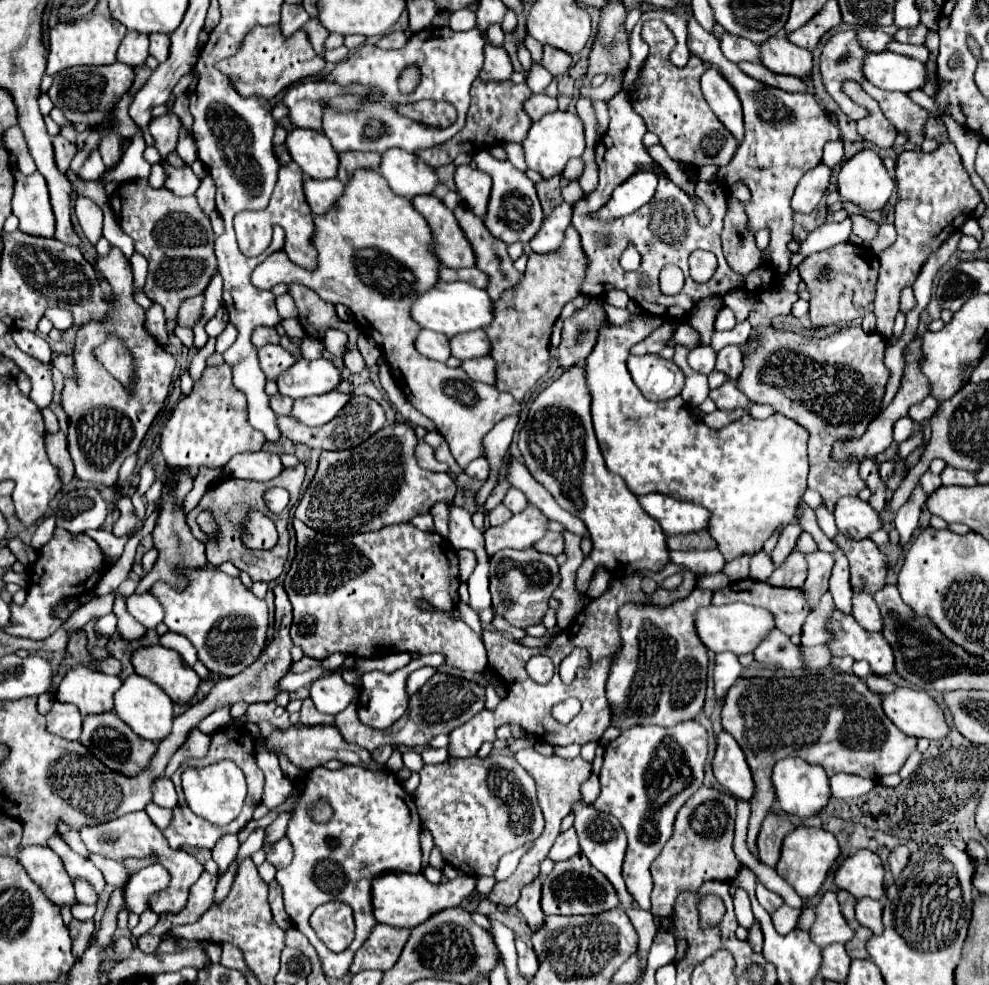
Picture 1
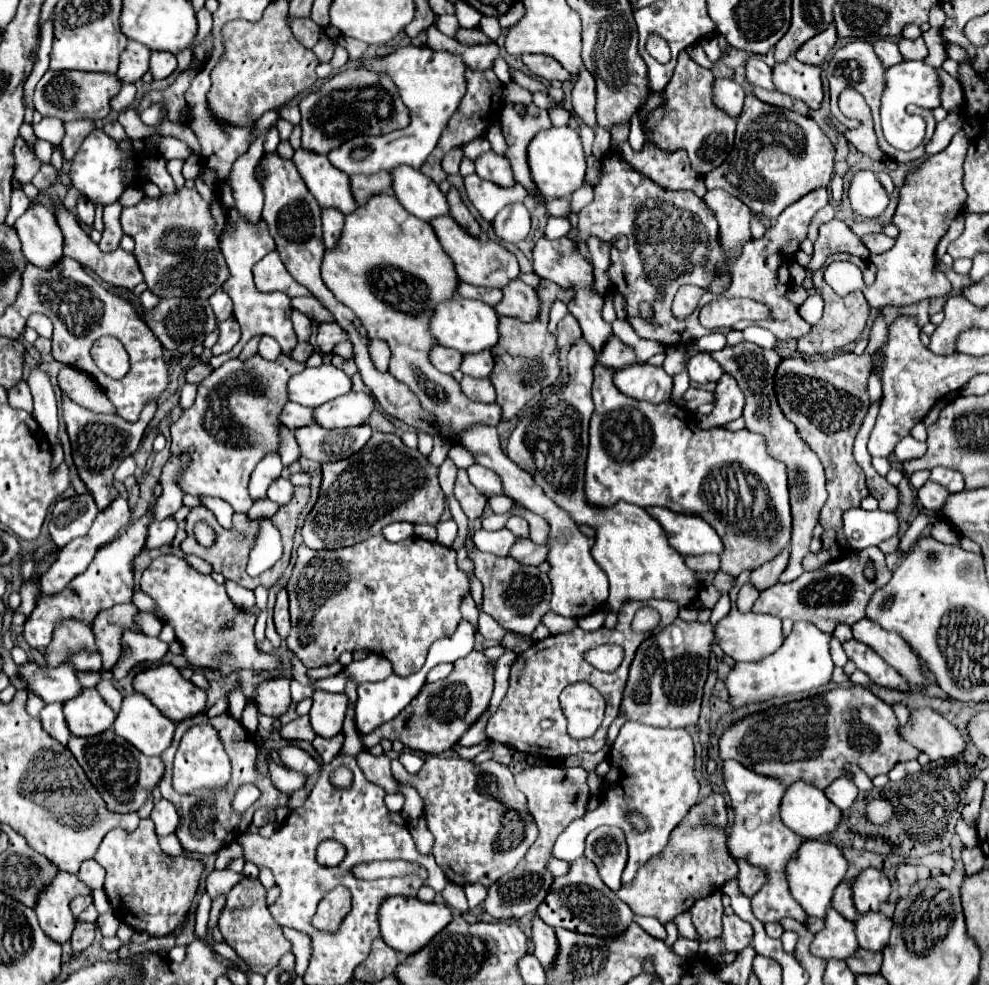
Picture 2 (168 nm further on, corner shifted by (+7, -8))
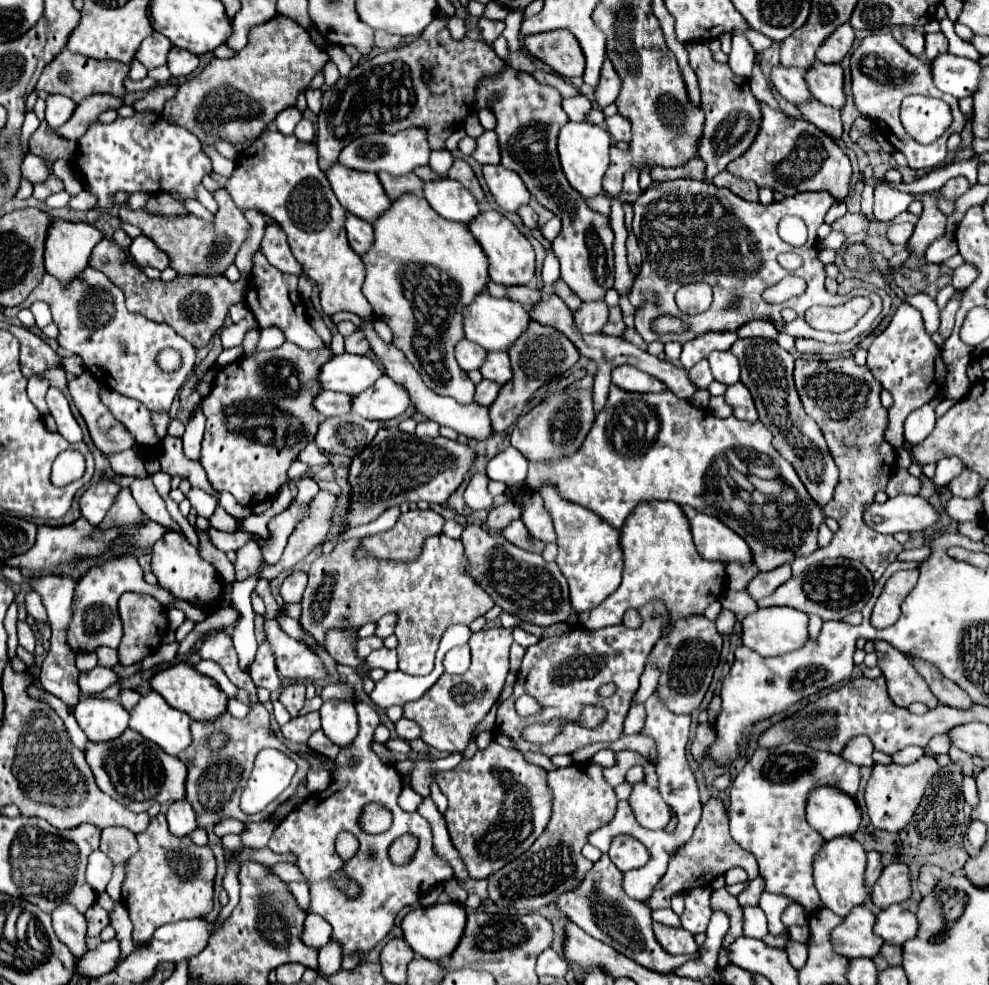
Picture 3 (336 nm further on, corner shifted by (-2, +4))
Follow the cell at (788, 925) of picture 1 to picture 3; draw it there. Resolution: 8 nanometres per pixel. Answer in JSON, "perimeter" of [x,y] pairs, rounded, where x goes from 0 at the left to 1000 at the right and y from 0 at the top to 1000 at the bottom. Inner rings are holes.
{"perimeter":[[[799,918],[791,926],[791,938],[795,938],[795,942],[799,942],[799,940],[815,940],[817,938],[817,926],[809,918]]]}

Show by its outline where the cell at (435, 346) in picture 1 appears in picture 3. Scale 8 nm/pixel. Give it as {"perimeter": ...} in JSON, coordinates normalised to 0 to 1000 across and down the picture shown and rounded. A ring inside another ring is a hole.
{"perimeter":[[[467,345],[467,347],[463,347],[463,351],[461,351],[461,365],[463,365],[463,370],[465,370],[471,378],[475,378],[475,376],[485,376],[485,372],[487,372],[489,365],[491,365],[491,359],[493,359],[493,357],[489,357],[487,351],[483,351],[483,349],[475,347],[475,345]]]}

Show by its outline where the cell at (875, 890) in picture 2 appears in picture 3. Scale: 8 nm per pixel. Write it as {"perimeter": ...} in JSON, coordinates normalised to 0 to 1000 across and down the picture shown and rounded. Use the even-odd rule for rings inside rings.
{"perimeter":[[[904,875],[894,881],[892,889],[882,899],[882,916],[896,924],[902,918],[912,918],[922,908],[920,902],[920,883],[916,877]]]}

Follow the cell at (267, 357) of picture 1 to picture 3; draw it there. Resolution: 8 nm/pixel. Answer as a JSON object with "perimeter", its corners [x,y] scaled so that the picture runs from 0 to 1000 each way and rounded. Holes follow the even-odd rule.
{"perimeter":[[[287,347],[279,355],[247,361],[220,378],[212,402],[204,406],[204,416],[210,428],[202,459],[202,471],[208,477],[208,485],[218,499],[229,497],[243,512],[255,514],[275,506],[287,491],[293,489],[293,471],[317,447],[322,430],[326,428],[326,422],[315,408],[317,402],[322,402],[322,398],[326,396],[326,392],[322,390],[322,374],[326,374],[326,370],[330,370],[330,365],[334,365],[336,361],[338,359],[334,353],[311,357],[293,347]]]}

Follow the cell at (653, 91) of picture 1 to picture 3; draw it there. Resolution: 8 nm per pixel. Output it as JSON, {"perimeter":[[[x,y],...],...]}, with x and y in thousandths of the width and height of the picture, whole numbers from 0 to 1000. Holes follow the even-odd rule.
{"perimeter":[[[706,41],[696,43],[694,51],[698,55],[698,67],[702,69],[710,89],[710,110],[714,114],[714,124],[712,124],[712,138],[708,144],[708,160],[714,164],[712,179],[716,185],[720,185],[722,177],[730,175],[736,164],[744,162],[758,150],[762,138],[766,136],[770,114],[768,114],[768,104],[758,93],[758,81],[744,77],[736,65],[722,63],[714,43]],[[738,136],[740,136],[740,148],[738,148]]]}

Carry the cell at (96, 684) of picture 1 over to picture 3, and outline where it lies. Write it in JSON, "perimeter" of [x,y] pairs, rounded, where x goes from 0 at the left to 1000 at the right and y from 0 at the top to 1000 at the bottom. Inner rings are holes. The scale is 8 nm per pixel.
{"perimeter":[[[81,709],[75,723],[91,753],[115,751],[129,739],[129,723],[117,711]]]}

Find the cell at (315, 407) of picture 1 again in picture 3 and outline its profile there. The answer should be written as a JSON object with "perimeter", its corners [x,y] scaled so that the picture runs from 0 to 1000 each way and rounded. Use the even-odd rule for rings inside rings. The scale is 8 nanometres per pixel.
{"perimeter":[[[394,382],[382,384],[378,392],[368,396],[358,404],[356,418],[372,426],[396,426],[411,418],[415,412],[415,402],[404,390],[394,386]]]}

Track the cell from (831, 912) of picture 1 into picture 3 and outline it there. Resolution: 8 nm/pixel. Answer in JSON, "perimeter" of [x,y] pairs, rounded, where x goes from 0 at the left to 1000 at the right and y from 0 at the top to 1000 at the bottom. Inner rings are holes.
{"perimeter":[[[866,920],[849,940],[841,944],[843,964],[855,973],[884,973],[894,954],[884,948],[886,930],[876,920]]]}

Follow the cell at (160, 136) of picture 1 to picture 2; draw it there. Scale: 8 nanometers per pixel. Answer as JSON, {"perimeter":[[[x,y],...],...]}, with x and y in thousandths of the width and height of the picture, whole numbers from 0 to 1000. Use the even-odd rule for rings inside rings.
{"perimeter":[[[171,162],[169,164],[169,173],[173,175],[179,191],[185,191],[185,185],[187,185],[185,179],[183,179],[183,169],[185,169],[185,162]]]}

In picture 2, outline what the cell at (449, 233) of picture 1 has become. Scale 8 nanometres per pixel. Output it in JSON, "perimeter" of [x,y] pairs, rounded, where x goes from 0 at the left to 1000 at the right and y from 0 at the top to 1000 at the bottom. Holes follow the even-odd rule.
{"perimeter":[[[442,219],[442,223],[434,225],[436,231],[440,234],[448,254],[460,268],[460,276],[466,286],[474,286],[480,290],[498,290],[498,292],[509,292],[515,284],[523,282],[523,262],[509,252],[505,246],[498,244],[482,244],[474,240],[456,219]]]}

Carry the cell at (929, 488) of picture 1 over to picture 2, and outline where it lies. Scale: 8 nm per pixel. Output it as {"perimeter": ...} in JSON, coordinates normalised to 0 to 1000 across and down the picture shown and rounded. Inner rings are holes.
{"perimeter":[[[937,487],[935,493],[927,497],[927,508],[931,510],[933,516],[937,516],[941,520],[949,520],[958,504],[960,504],[960,499],[956,499],[953,493],[949,493],[949,491],[941,489],[941,487]]]}

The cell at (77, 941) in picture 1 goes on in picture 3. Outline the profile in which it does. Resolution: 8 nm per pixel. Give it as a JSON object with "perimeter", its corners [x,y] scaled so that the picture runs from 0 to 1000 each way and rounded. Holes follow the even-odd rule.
{"perimeter":[[[95,918],[87,926],[87,934],[89,934],[89,950],[101,950],[101,946],[111,938],[109,926],[105,922],[101,922],[99,918]]]}

